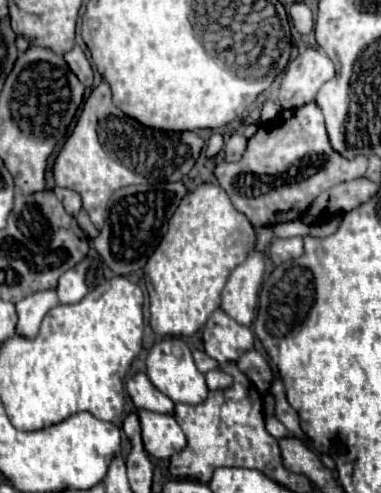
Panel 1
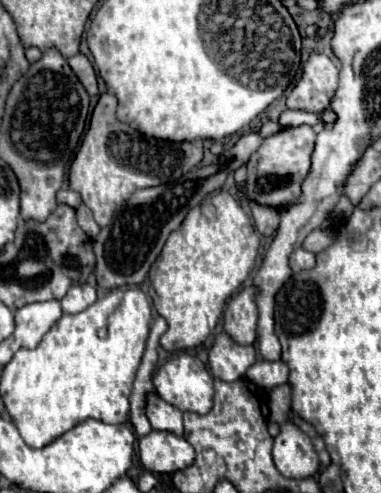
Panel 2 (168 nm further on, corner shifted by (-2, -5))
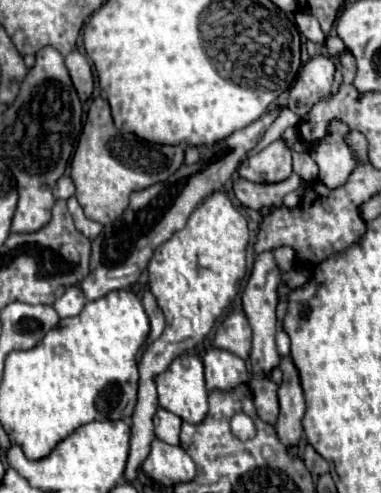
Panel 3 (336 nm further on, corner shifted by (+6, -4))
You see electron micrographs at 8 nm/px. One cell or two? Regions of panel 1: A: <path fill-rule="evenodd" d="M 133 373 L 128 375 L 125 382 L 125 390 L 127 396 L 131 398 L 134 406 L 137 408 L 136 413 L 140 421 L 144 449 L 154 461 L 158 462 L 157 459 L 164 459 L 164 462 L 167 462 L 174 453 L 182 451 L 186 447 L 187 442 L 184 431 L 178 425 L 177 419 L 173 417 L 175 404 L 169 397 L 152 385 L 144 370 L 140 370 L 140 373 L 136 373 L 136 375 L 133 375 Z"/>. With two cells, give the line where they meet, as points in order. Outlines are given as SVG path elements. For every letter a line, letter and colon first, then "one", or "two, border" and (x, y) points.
A: two, border (137, 409), (148, 408), (172, 414)

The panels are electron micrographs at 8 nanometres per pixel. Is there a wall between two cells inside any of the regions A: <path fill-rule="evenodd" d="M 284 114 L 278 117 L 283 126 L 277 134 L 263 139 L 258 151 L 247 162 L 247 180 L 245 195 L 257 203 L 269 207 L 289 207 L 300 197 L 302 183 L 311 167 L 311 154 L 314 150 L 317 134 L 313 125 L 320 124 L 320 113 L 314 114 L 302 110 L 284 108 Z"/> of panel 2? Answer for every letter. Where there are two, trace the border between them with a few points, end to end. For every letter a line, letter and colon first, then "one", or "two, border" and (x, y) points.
A: two, border (311, 126), (309, 124), (300, 124), (283, 128)

